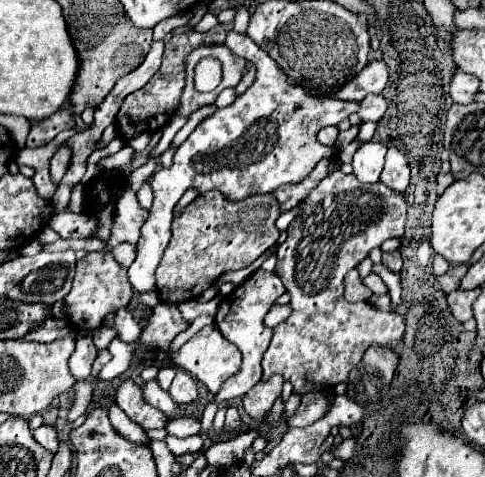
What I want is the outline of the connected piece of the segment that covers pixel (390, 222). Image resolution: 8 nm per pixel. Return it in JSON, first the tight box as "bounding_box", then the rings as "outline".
{"bounding_box":[262,171,406,397],"outline":[[[342,171],[330,173],[300,205],[300,213],[288,227],[288,237],[276,251],[278,263],[276,273],[282,279],[286,291],[292,297],[292,315],[274,327],[274,337],[262,359],[262,381],[272,375],[282,375],[284,381],[292,383],[294,393],[300,397],[310,391],[324,391],[338,383],[346,383],[348,373],[362,361],[362,355],[370,345],[386,345],[392,351],[398,347],[404,335],[404,317],[400,313],[382,313],[370,303],[348,303],[344,299],[344,277],[356,269],[362,259],[370,255],[374,247],[384,241],[402,237],[406,225],[406,199],[402,193],[386,187],[384,183],[358,183],[354,173],[344,175]]]}

